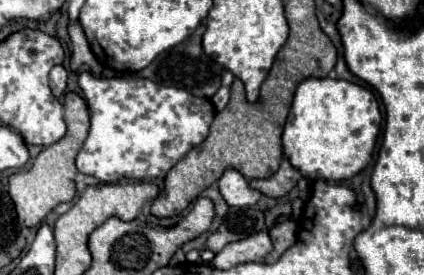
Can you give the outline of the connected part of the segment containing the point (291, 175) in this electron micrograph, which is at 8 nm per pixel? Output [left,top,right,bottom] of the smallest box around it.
[250,159,302,197]

